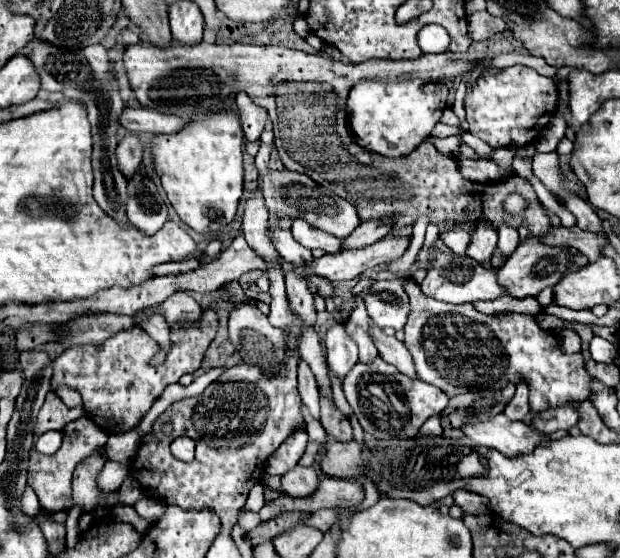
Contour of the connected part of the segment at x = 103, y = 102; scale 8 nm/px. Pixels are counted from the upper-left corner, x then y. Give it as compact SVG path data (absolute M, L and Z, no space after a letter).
M35 40L35 48L29 56L35 68L41 72L41 88L49 92L61 92L65 98L81 102L89 114L89 122L93 128L93 174L95 186L93 196L97 204L121 226L129 226L129 218L125 216L125 202L127 202L127 180L117 168L115 148L117 148L117 130L119 130L119 114L123 112L123 100L119 96L119 82L113 72L113 62L107 50L101 44L87 46L83 50L59 50L49 46L47 42Z

